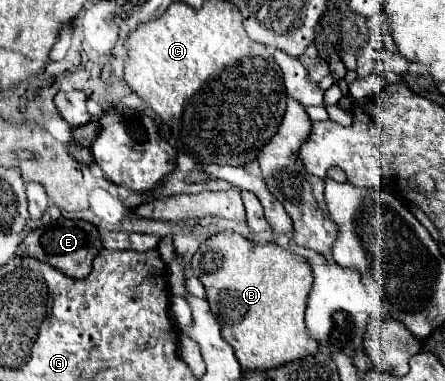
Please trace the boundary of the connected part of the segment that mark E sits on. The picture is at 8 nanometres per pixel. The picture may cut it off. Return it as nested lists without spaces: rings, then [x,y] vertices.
[[[59,219],[47,227],[39,227],[31,231],[17,249],[19,257],[35,257],[41,263],[47,263],[59,269],[63,275],[71,279],[85,279],[91,273],[91,263],[101,249],[101,239],[97,229],[81,219]]]

